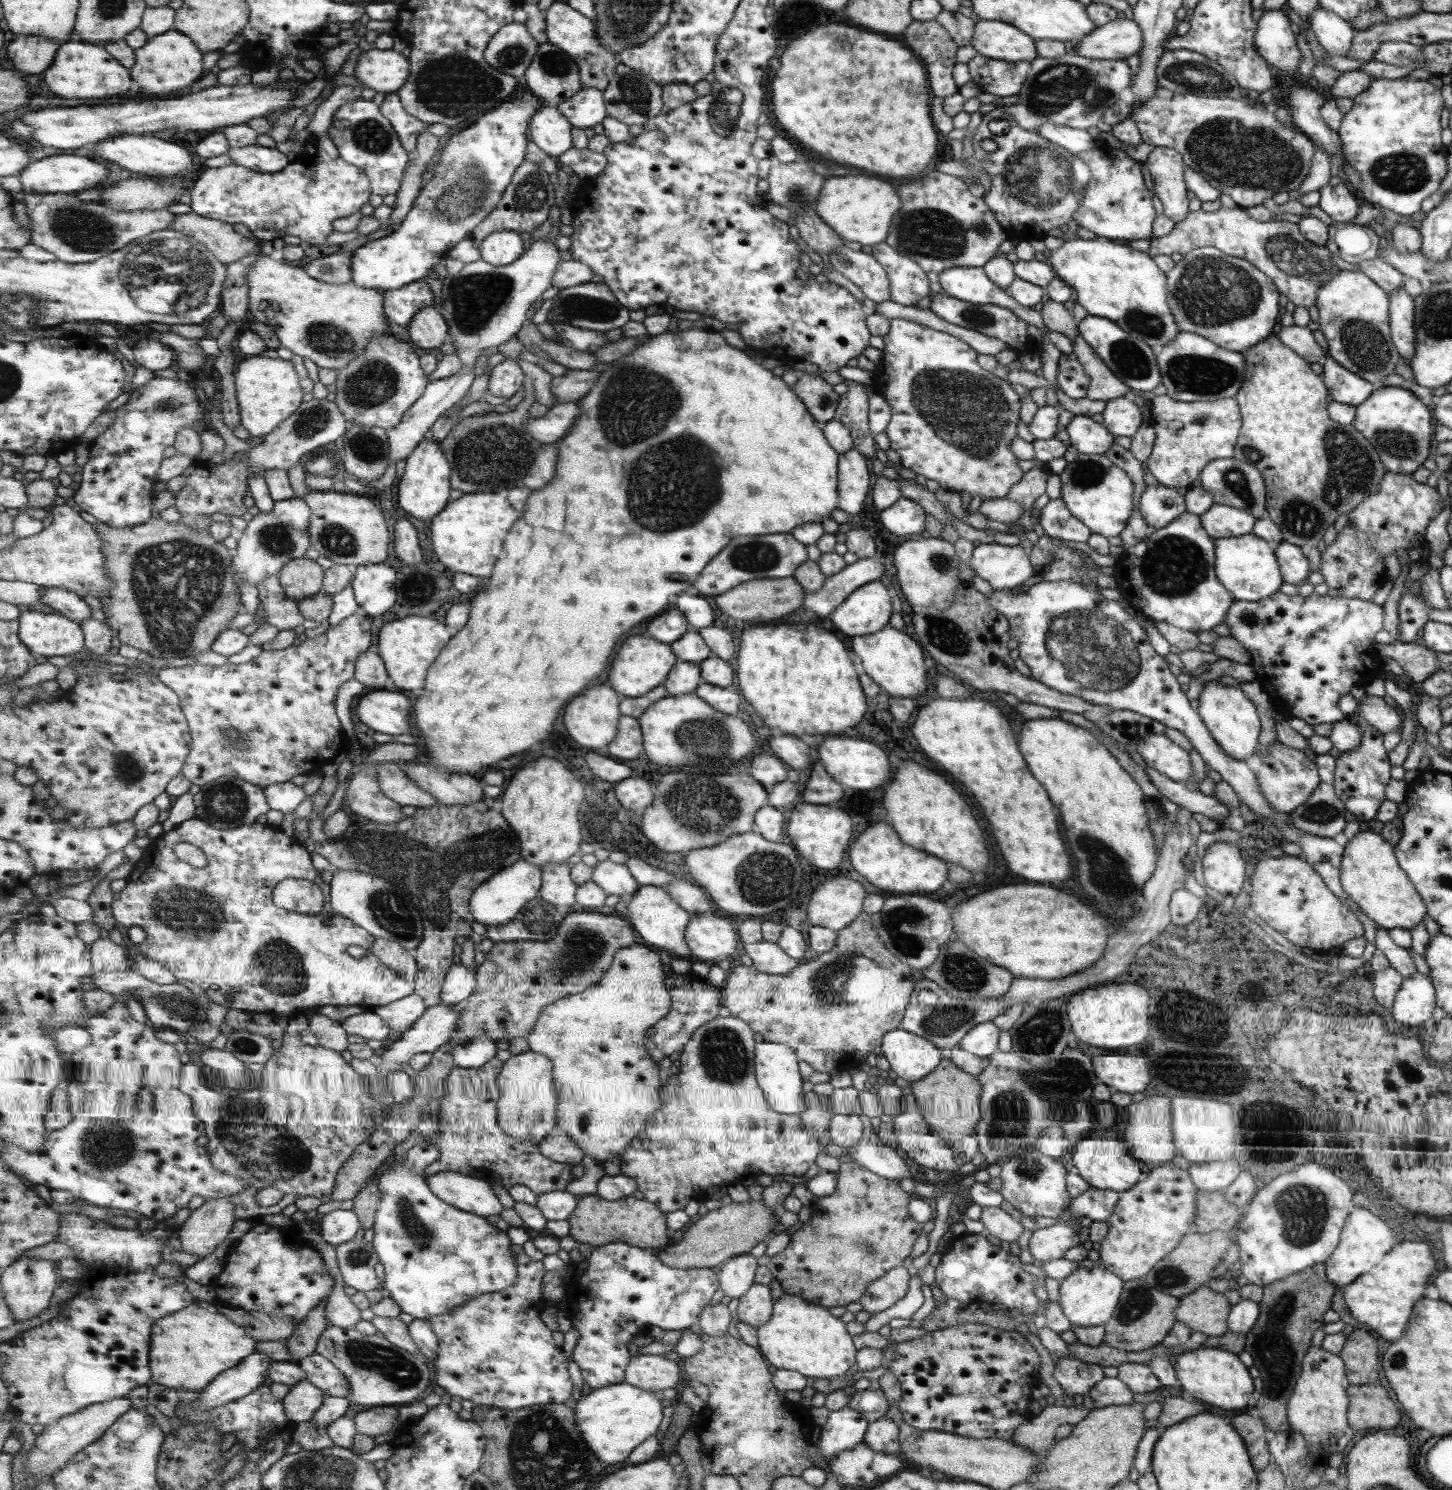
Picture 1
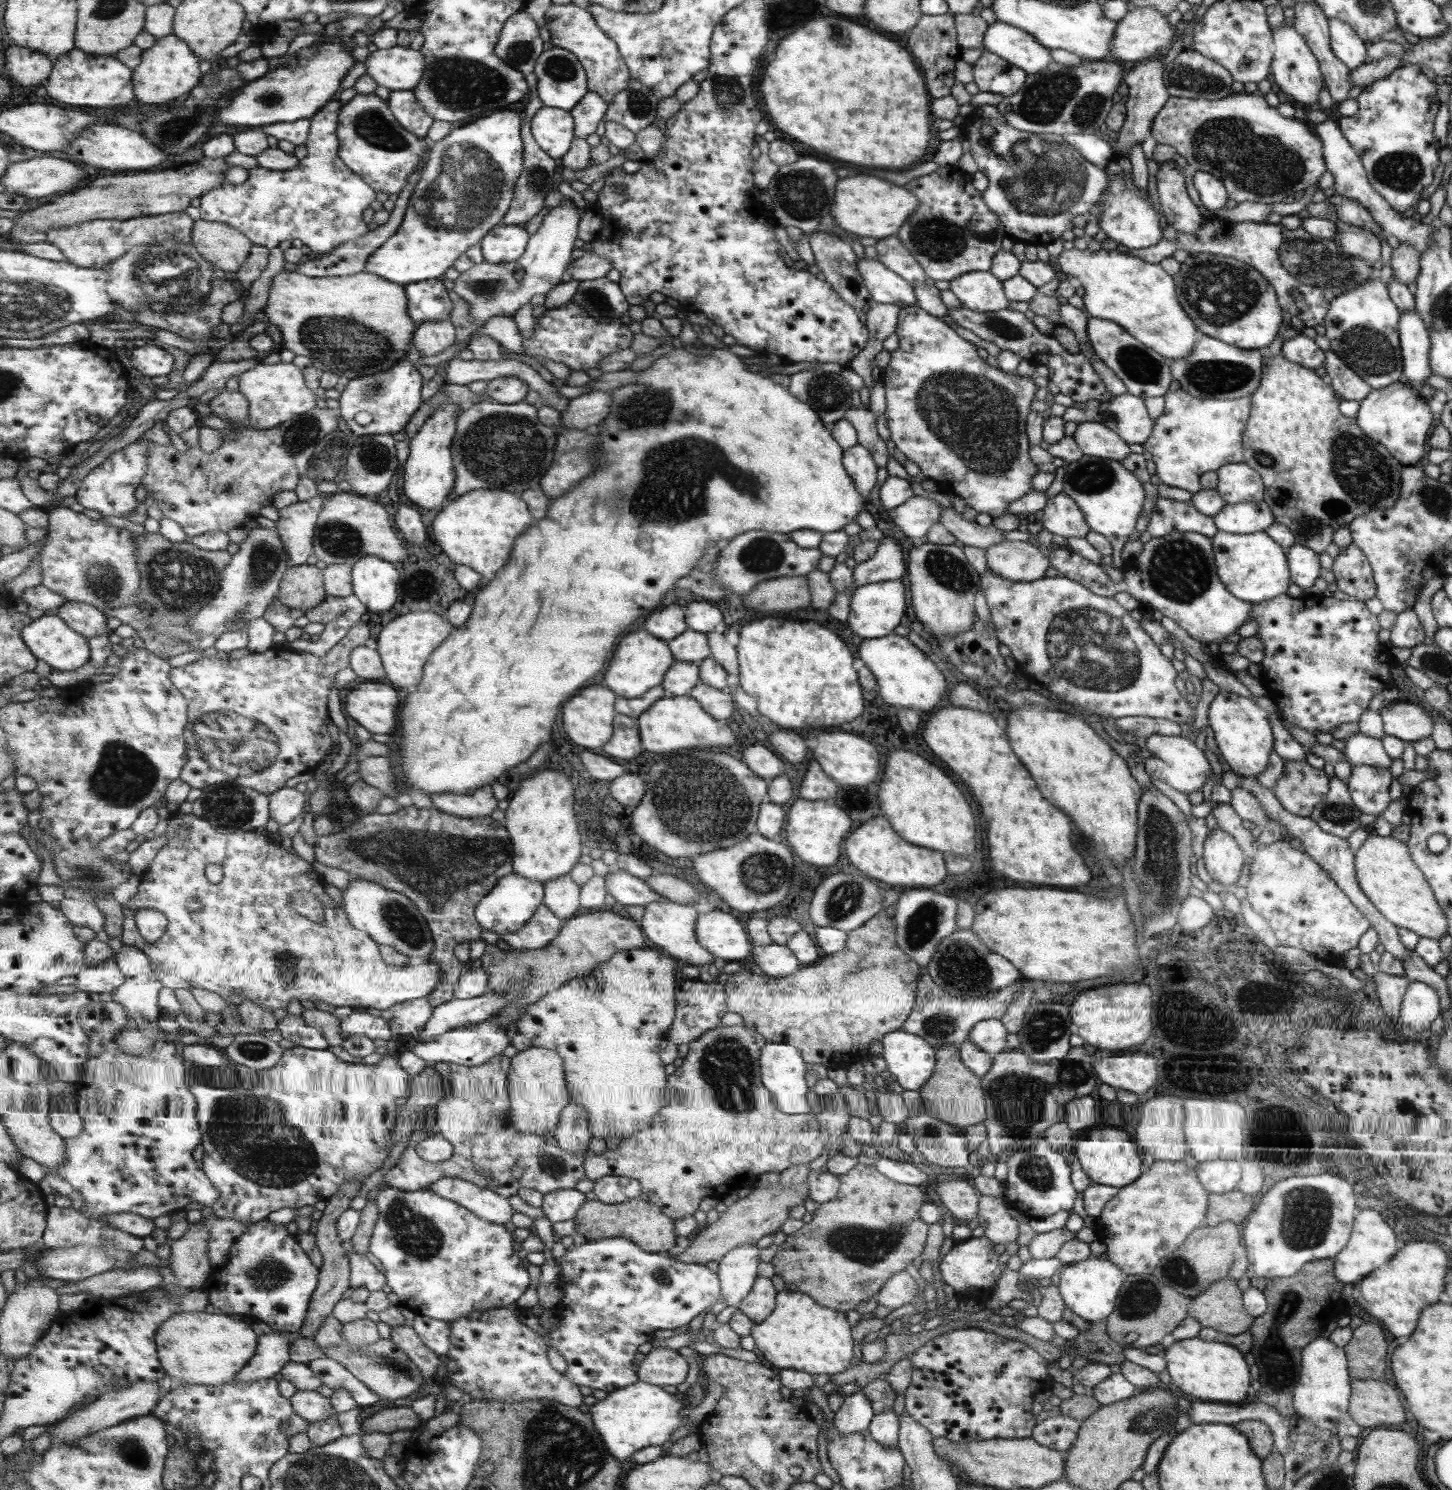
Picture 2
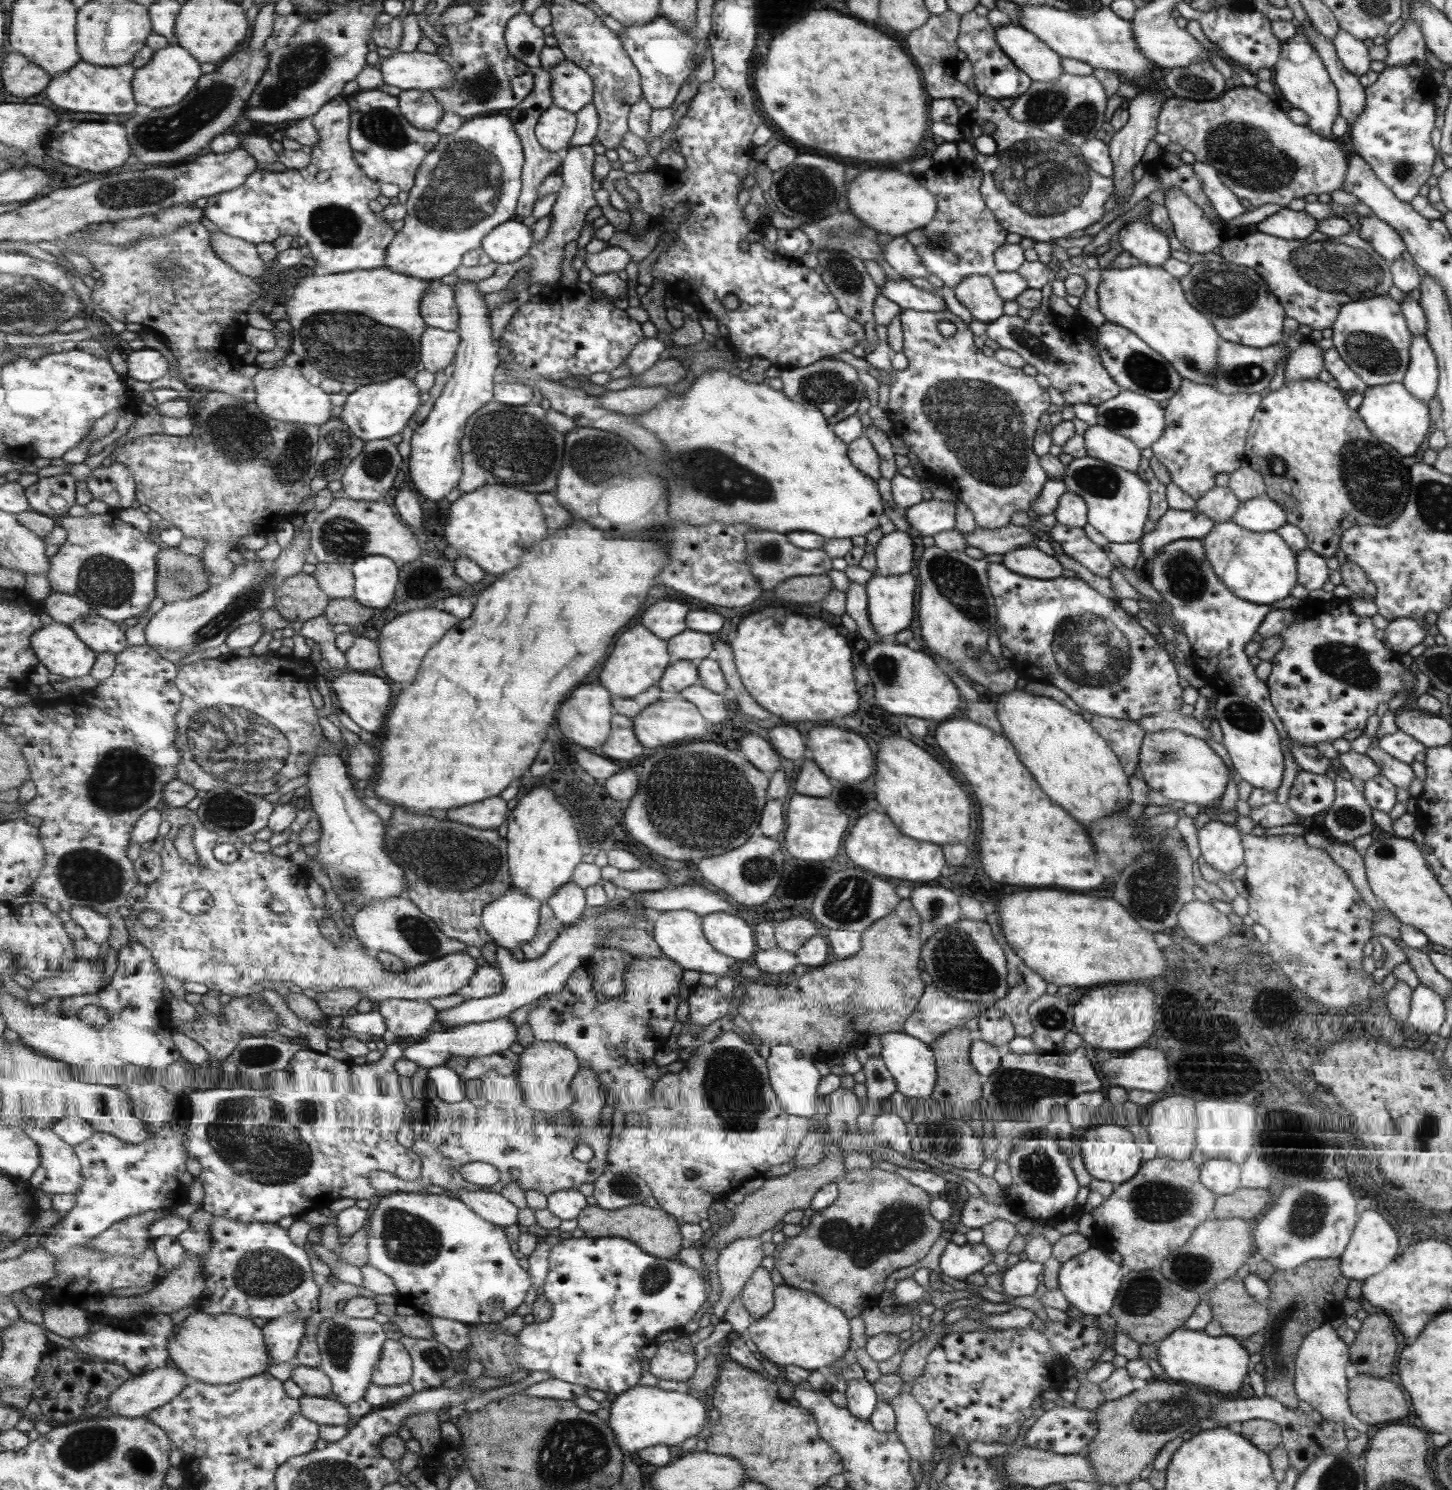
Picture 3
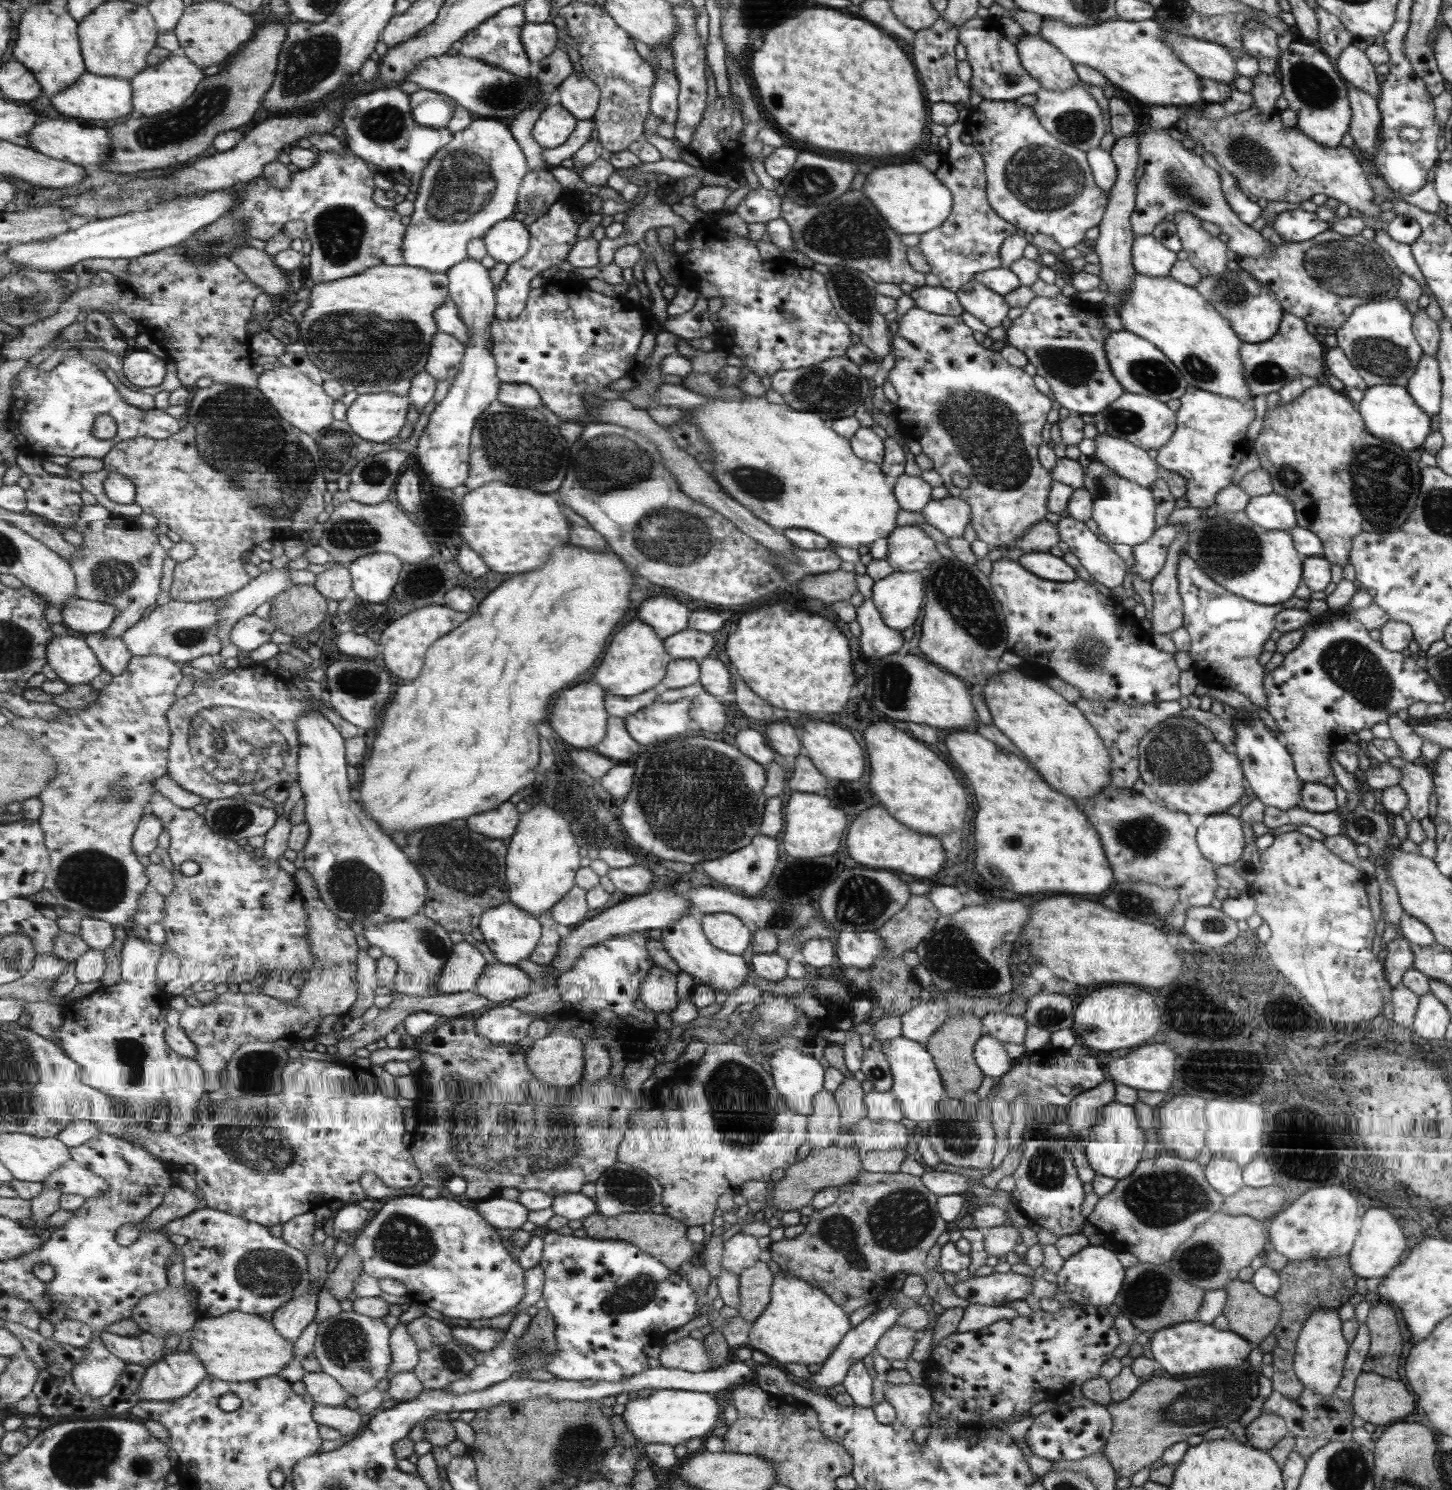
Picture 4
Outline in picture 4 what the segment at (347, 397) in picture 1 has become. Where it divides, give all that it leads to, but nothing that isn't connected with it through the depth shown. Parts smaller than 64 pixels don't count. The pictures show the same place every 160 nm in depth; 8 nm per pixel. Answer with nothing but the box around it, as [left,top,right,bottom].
[346,392,409,442]

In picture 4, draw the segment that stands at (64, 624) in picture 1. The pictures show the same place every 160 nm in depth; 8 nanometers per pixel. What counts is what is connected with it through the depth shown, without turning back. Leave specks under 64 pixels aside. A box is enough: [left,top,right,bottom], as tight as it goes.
[47,634,104,686]

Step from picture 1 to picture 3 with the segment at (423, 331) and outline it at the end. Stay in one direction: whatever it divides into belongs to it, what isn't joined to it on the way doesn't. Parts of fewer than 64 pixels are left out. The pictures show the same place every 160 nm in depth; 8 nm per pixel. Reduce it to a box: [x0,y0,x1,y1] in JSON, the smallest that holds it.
[422,327,461,372]

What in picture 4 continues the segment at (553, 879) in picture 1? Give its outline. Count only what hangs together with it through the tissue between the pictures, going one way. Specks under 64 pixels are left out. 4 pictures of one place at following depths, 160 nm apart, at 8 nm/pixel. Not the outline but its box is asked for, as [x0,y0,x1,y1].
[551,885,589,931]

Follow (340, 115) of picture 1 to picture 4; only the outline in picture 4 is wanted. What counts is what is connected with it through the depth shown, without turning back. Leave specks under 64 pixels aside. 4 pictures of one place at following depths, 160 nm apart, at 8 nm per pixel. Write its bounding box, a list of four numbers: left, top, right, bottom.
[342,88,455,193]

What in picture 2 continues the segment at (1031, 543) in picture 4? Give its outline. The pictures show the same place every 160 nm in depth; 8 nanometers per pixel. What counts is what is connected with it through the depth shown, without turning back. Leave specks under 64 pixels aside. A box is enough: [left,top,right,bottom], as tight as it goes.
[938,508,1005,549]

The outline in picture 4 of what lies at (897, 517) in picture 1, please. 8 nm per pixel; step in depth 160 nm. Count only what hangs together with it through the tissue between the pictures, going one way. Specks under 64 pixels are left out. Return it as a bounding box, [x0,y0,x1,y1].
[920,496,970,539]

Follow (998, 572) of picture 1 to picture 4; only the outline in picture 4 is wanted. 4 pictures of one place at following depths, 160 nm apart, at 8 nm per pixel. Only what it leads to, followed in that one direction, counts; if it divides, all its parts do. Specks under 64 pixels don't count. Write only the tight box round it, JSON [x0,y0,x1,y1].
[1018,552,1077,583]

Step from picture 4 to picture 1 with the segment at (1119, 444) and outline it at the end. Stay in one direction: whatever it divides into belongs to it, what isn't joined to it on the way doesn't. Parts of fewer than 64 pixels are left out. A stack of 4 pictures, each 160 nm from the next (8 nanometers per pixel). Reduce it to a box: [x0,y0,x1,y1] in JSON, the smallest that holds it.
[1064,415,1113,455]

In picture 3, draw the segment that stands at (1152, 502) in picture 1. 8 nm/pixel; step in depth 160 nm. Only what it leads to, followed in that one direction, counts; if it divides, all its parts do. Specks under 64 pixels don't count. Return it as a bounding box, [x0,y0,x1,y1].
[1141,508,1217,560]

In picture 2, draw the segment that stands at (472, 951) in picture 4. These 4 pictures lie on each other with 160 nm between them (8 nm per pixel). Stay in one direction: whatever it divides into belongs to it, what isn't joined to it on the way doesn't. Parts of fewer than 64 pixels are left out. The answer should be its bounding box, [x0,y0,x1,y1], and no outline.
[121,809,442,1011]

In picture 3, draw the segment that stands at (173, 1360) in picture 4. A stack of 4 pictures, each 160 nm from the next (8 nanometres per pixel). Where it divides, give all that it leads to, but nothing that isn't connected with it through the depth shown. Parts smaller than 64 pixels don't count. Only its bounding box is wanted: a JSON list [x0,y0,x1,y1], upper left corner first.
[107,1365,191,1418]

